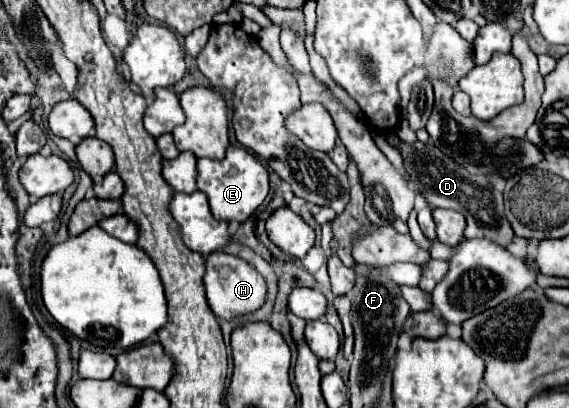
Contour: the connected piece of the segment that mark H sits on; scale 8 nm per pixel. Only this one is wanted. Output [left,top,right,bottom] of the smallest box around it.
[204,251,266,319]

